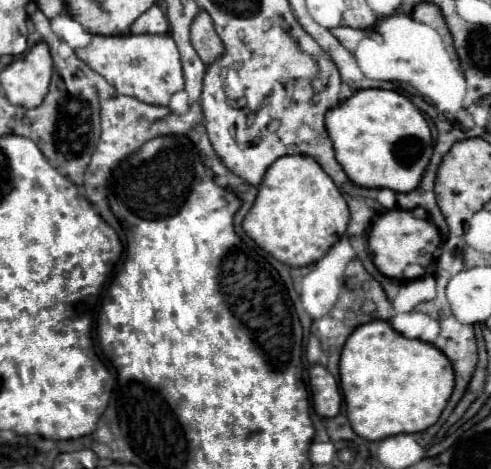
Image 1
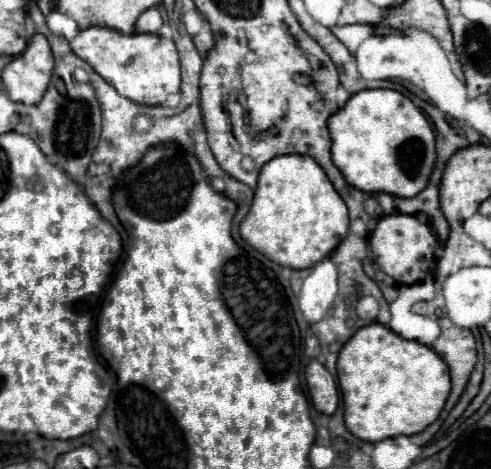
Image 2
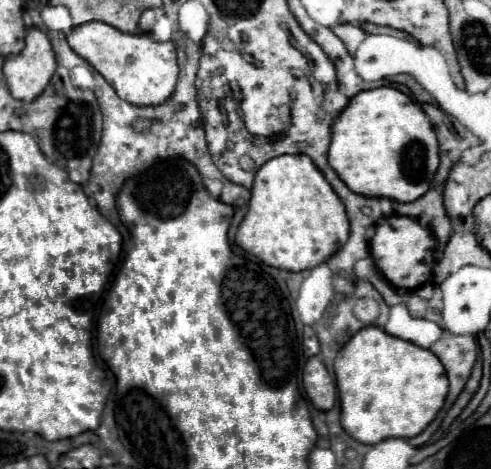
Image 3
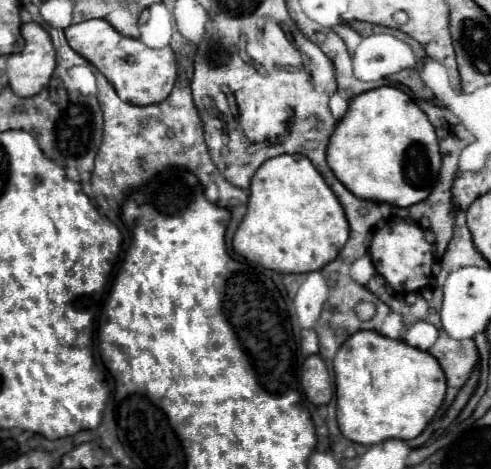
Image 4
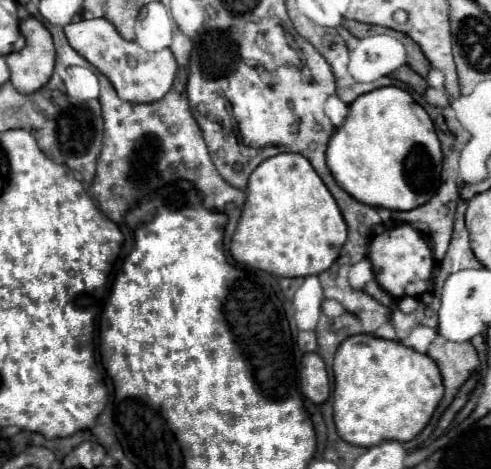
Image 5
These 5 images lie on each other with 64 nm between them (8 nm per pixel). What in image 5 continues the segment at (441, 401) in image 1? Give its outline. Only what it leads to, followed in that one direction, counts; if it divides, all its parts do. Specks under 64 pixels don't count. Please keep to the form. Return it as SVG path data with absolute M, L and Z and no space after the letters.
M368 334L346 338L334 356L334 424L338 436L370 448L384 440L410 442L424 430L442 400L444 386L436 362L402 342Z

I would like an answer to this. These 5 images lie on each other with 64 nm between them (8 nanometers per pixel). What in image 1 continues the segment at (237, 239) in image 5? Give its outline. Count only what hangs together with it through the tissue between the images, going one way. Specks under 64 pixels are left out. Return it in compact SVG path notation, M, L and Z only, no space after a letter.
M296 154L282 156L268 166L242 228L278 262L298 268L318 262L346 234L348 220L348 204L332 178L314 158Z

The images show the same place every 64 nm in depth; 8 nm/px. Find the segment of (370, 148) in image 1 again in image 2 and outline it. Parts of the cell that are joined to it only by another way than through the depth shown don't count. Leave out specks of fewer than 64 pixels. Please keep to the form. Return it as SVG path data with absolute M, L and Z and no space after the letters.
M388 88L356 92L342 110L330 116L328 128L332 136L332 162L354 188L360 188L368 194L386 192L398 198L414 198L426 188L436 164L434 132L422 110L416 108L408 96Z

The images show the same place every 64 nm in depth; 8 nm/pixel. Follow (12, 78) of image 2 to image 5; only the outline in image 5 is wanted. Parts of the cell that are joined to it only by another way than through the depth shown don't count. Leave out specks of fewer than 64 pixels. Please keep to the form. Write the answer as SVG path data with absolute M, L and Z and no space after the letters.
M28 16L20 20L20 30L26 38L26 46L20 52L8 54L6 62L14 88L22 94L32 94L50 80L56 52L50 32L38 18Z

